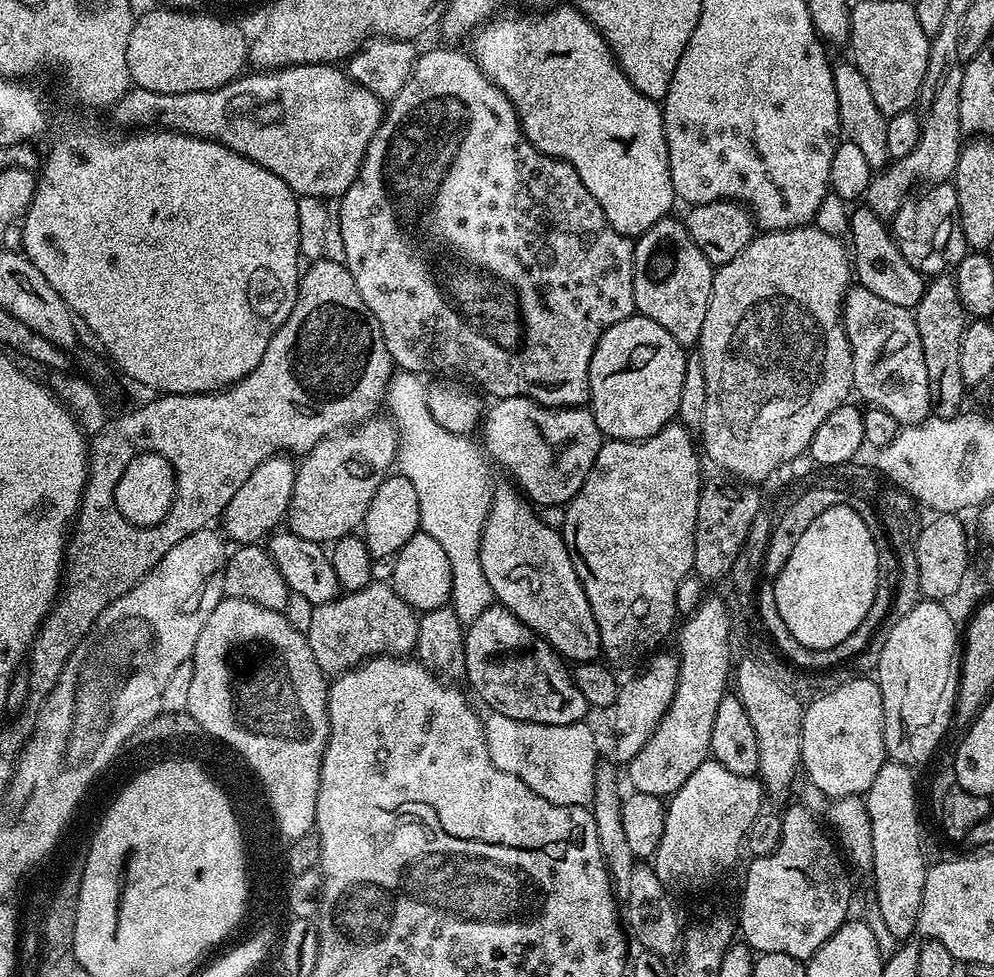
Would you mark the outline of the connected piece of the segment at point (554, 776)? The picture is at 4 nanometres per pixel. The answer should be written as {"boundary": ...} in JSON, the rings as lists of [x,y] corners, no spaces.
{"boundary":[[[489,711],[483,717],[484,737],[492,764],[506,774],[514,774],[542,798],[555,804],[587,805],[594,794],[596,736],[591,723],[570,726],[546,726],[506,718],[506,714]]]}

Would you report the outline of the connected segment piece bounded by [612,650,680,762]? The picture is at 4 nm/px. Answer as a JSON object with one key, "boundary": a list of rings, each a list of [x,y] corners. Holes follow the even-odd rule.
{"boundary":[[[657,651],[648,661],[648,666],[628,682],[620,684],[618,698],[612,707],[614,732],[616,734],[616,756],[620,762],[632,760],[634,754],[653,736],[658,722],[664,716],[673,698],[676,679],[680,676],[679,657]],[[620,759],[620,760],[619,760]]]}

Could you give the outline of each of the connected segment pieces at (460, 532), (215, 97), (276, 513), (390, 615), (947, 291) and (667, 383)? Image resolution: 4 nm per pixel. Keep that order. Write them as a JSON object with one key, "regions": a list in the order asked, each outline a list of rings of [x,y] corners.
{"regions":[[[[398,370],[393,373],[391,379],[388,380],[388,392],[385,396],[385,405],[386,408],[389,408],[389,415],[393,420],[393,423],[396,425],[397,436],[399,438],[399,446],[397,448],[397,469],[401,475],[404,475],[412,485],[414,486],[416,493],[418,494],[418,504],[420,508],[420,528],[421,531],[424,531],[432,538],[437,539],[441,543],[442,550],[446,553],[447,561],[450,562],[451,568],[451,601],[450,604],[455,610],[455,614],[458,616],[459,620],[463,624],[471,623],[474,618],[478,617],[479,614],[482,614],[484,609],[488,608],[491,603],[493,603],[494,597],[488,581],[486,581],[486,576],[484,575],[481,568],[480,560],[480,542],[481,542],[481,530],[484,528],[485,519],[488,516],[489,506],[492,504],[492,482],[488,476],[488,470],[484,464],[485,457],[481,452],[481,449],[476,445],[476,447],[469,441],[469,437],[462,435],[461,433],[456,433],[446,430],[445,427],[439,426],[438,422],[435,422],[434,416],[430,412],[429,408],[429,398],[428,398],[428,389],[427,383],[423,380],[417,373],[405,372],[403,370]]],[[[292,64],[288,68],[250,72],[237,76],[221,88],[190,94],[158,94],[133,86],[116,101],[114,111],[124,124],[155,126],[160,130],[218,142],[270,170],[270,174],[278,174],[297,197],[343,196],[346,190],[350,190],[370,146],[370,138],[374,138],[384,117],[385,105],[380,97],[354,82],[347,71],[336,64]]],[[[288,454],[272,456],[258,465],[254,474],[250,474],[250,478],[242,482],[242,486],[238,486],[238,494],[230,498],[222,513],[223,535],[233,545],[255,544],[263,541],[285,523],[290,498],[294,494],[294,478],[297,470],[297,465],[294,460],[292,464],[292,460],[293,457]]],[[[373,582],[362,590],[344,592],[330,602],[317,604],[306,635],[314,662],[325,674],[339,674],[374,656],[407,657],[416,647],[418,616],[398,598],[391,583]]],[[[948,274],[929,279],[922,298],[915,306],[914,315],[922,342],[923,357],[926,360],[931,415],[949,420],[961,415],[963,408],[960,407],[963,406],[966,395],[961,369],[962,334],[966,327],[966,313],[956,289],[955,279]]],[[[633,314],[607,328],[590,358],[590,411],[601,433],[614,440],[645,440],[673,423],[687,361],[686,349],[650,318]]]]}

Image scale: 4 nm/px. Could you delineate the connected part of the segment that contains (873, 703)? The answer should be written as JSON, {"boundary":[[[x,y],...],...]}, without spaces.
{"boundary":[[[856,678],[820,696],[804,710],[800,762],[803,775],[829,798],[867,793],[886,762],[884,707],[875,679]]]}

